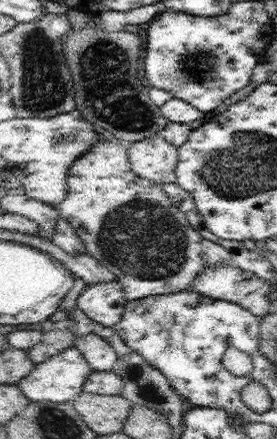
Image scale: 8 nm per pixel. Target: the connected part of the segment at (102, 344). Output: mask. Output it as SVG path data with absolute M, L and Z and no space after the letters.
M90 333L84 337L78 337L77 347L83 351L84 356L96 371L113 371L119 363L119 352L101 333Z

